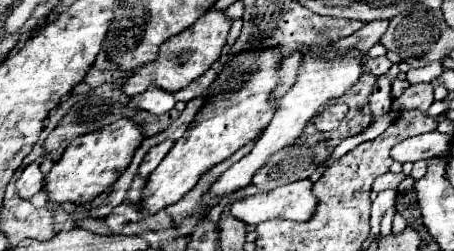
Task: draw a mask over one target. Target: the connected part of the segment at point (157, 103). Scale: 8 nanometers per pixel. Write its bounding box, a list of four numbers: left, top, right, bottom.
[129,86,175,116]

